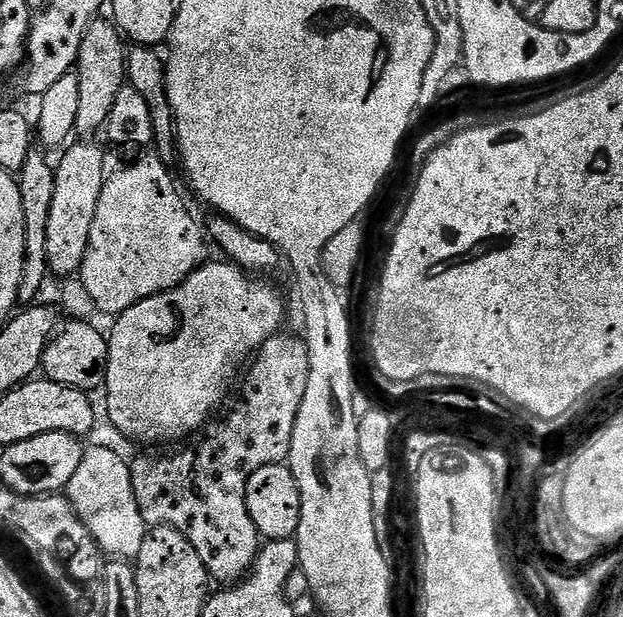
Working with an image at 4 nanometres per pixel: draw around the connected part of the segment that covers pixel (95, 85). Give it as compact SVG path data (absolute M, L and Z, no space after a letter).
M94 19L89 25L87 34L83 38L83 46L79 46L79 58L75 65L75 71L79 78L79 114L75 114L75 129L76 135L81 138L96 137L96 132L99 129L104 129L109 120L109 115L112 112L112 107L115 106L115 100L119 92L123 90L127 84L125 74L125 61L127 59L127 40L119 31L116 23L110 22L108 19Z

